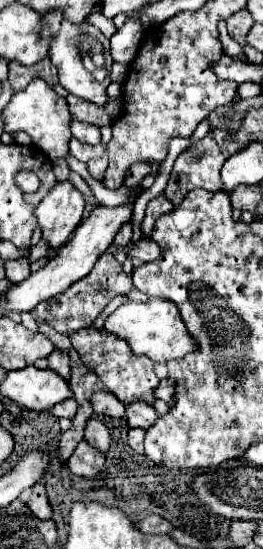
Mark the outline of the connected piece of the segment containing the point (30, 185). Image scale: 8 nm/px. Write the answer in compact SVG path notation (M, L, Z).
M21 171L17 175L17 185L23 193L35 193L39 189L39 177L33 171Z

